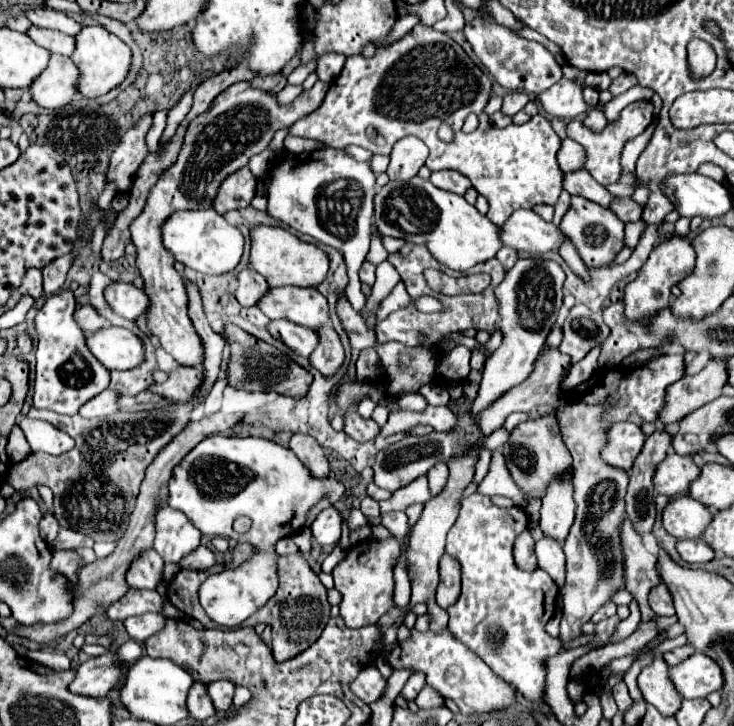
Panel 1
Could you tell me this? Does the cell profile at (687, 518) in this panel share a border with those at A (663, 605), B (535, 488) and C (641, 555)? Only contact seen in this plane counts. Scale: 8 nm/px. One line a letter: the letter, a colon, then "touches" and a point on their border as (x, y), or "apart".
A: apart
B: apart
C: apart

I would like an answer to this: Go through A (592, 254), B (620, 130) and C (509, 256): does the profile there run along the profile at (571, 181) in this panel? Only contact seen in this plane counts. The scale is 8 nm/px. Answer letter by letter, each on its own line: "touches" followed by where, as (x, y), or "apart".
A: touches (592, 201)
B: touches (593, 178)
C: apart

